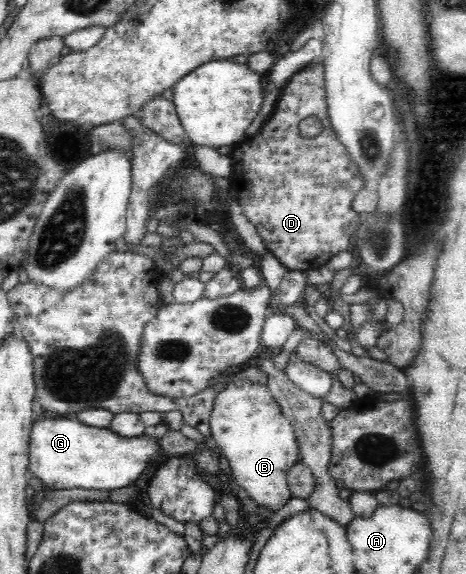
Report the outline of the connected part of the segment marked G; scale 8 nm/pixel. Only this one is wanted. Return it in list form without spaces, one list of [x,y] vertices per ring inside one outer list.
[[[39,418],[32,423],[29,437],[29,474],[43,482],[47,489],[62,490],[81,488],[89,490],[116,490],[135,483],[143,471],[159,456],[157,439],[145,434],[121,437],[108,428],[89,427],[75,418]]]

